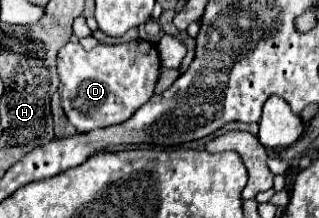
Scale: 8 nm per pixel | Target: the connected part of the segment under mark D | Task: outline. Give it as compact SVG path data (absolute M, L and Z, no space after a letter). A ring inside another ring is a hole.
M137 39L121 45L97 45L85 51L79 43L69 41L57 55L61 77L61 105L77 131L91 131L127 121L153 95L159 77L159 53L151 41Z

